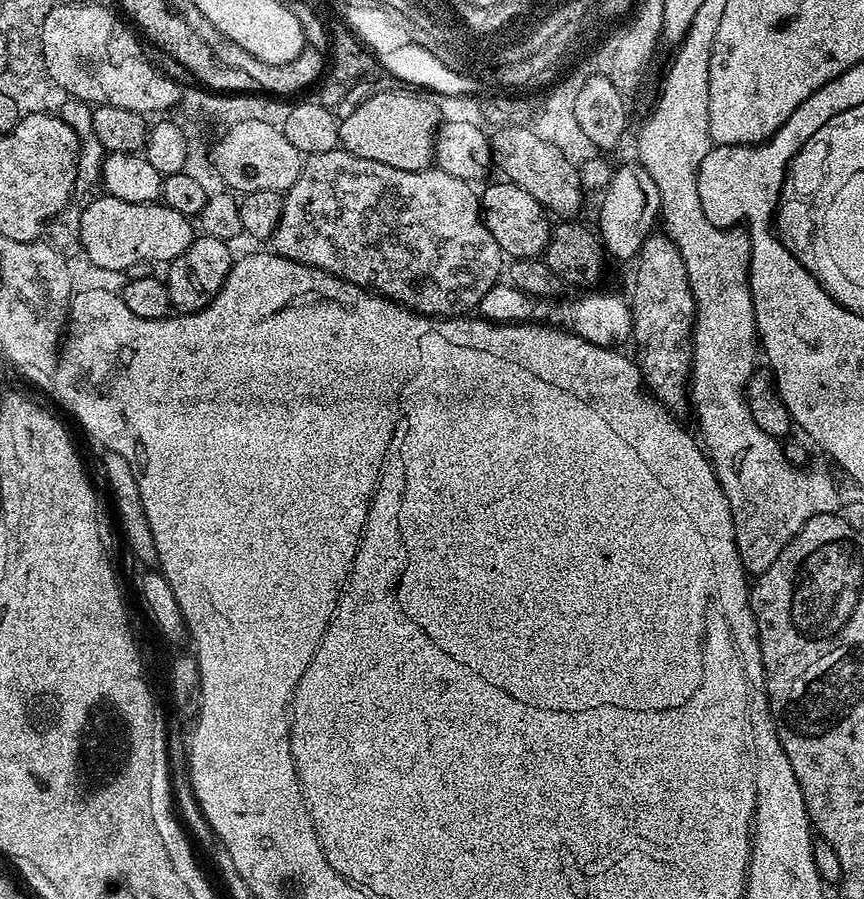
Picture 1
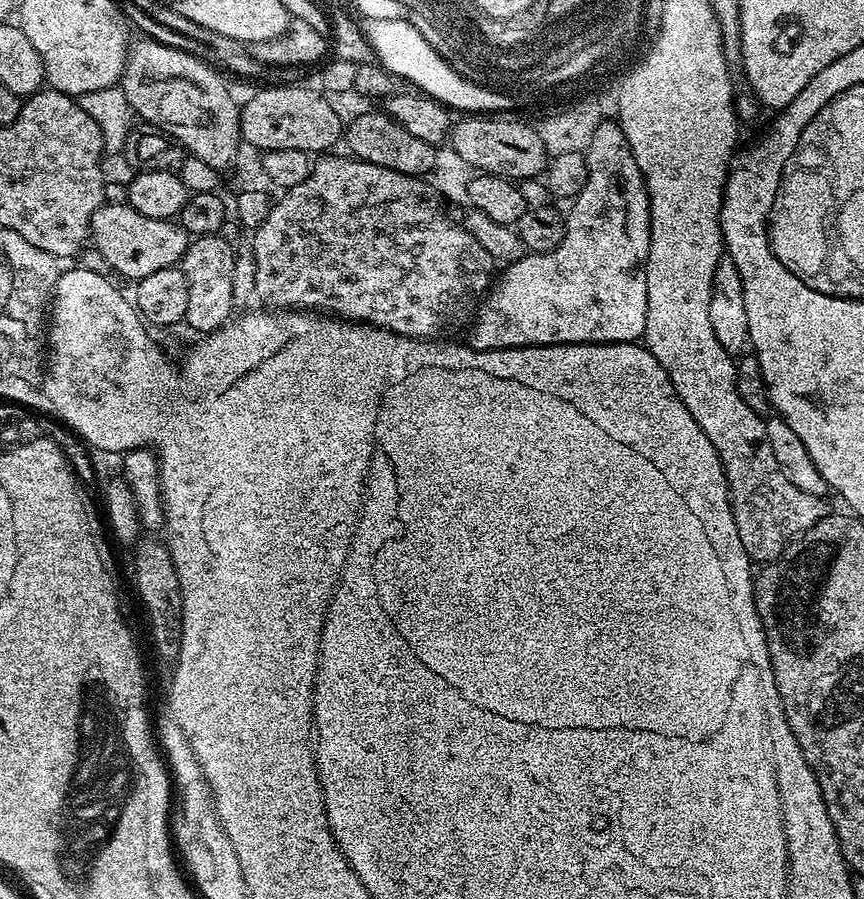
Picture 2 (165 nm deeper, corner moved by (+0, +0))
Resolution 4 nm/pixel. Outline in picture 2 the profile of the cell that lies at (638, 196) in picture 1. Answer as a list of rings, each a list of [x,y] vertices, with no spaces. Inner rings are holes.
[[[609,118],[603,120],[598,130],[596,130],[592,136],[587,137],[586,159],[588,161],[588,177],[582,186],[582,190],[571,201],[572,209],[570,209],[569,212],[566,212],[564,233],[558,242],[558,246],[554,246],[549,250],[549,252],[534,252],[526,254],[518,262],[507,265],[507,267],[501,271],[504,272],[501,276],[499,273],[499,275],[495,277],[494,283],[491,287],[489,287],[486,295],[483,297],[482,303],[479,307],[477,307],[474,313],[474,319],[471,321],[470,329],[472,328],[472,333],[470,333],[469,336],[466,336],[466,343],[471,346],[471,348],[477,348],[477,350],[498,350],[499,348],[521,348],[522,346],[538,346],[539,344],[631,344],[639,341],[641,337],[643,337],[644,331],[646,330],[646,270],[644,267],[648,261],[648,251],[650,250],[650,230],[648,229],[648,191],[644,185],[642,174],[638,170],[638,162],[634,162],[634,154],[626,142],[626,134],[622,134],[620,125],[615,119]]]

